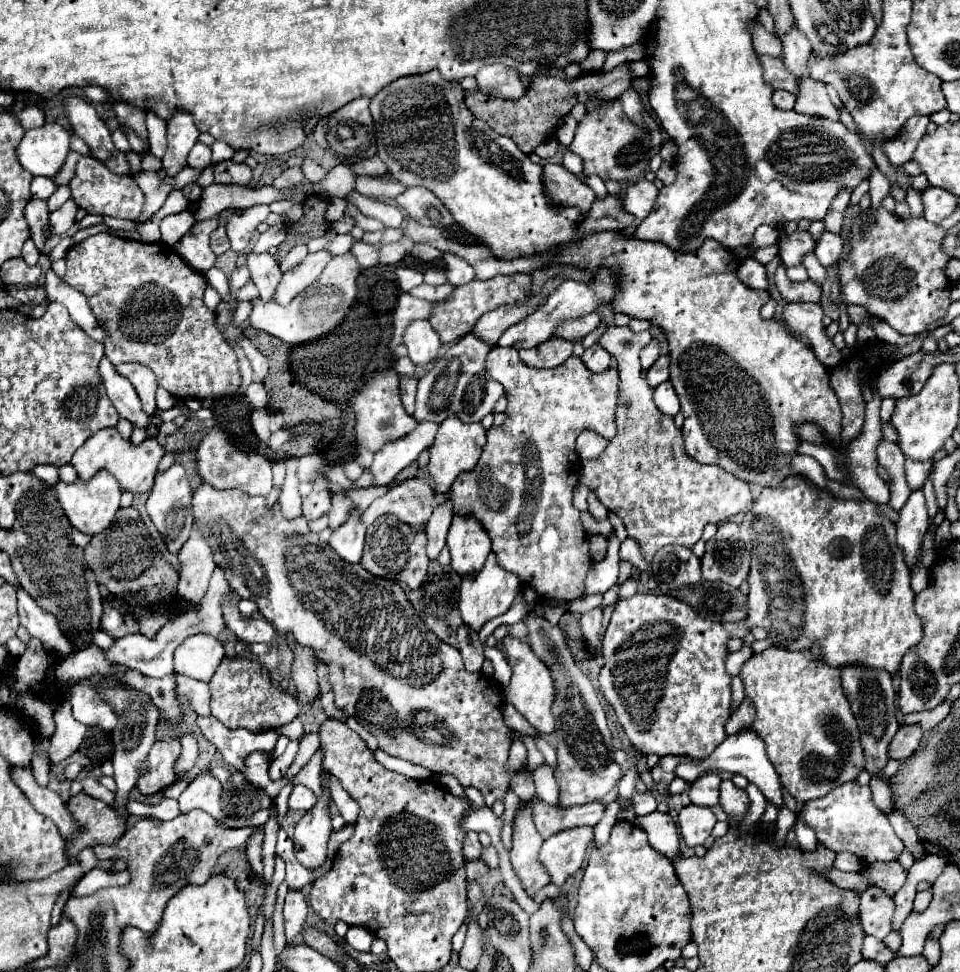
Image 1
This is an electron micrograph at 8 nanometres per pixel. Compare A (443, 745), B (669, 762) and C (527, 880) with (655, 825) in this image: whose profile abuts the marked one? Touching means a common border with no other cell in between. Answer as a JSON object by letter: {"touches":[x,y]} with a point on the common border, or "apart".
{"A":"apart","B":"apart","C":"apart"}

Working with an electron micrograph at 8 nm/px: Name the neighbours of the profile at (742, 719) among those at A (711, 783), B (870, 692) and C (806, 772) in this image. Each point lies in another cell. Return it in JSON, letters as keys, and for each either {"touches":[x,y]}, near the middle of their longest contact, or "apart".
{"A":"apart","B":"apart","C":{"touches":[754,709]}}

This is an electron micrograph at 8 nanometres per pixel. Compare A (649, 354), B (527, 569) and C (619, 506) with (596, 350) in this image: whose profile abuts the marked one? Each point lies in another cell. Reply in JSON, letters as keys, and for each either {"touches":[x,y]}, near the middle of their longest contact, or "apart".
{"A":"apart","B":{"touches":[592,370]},"C":{"touches":[604,348]}}

